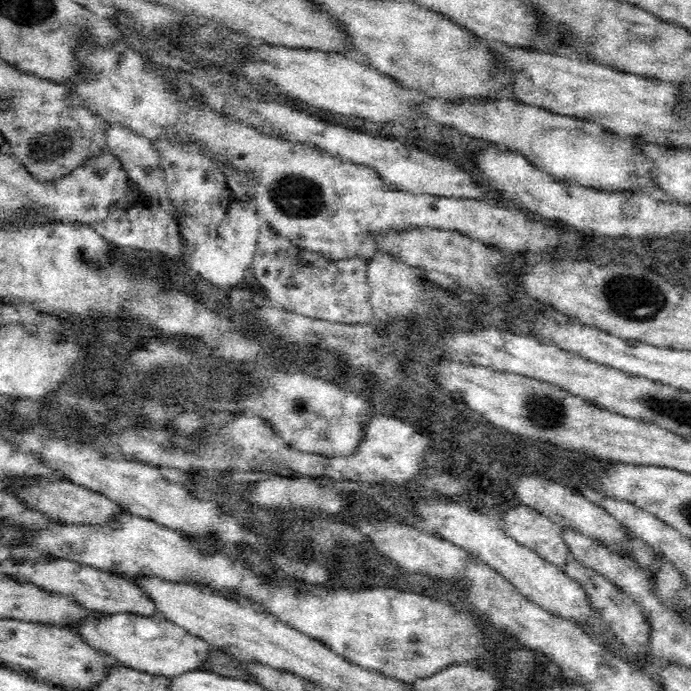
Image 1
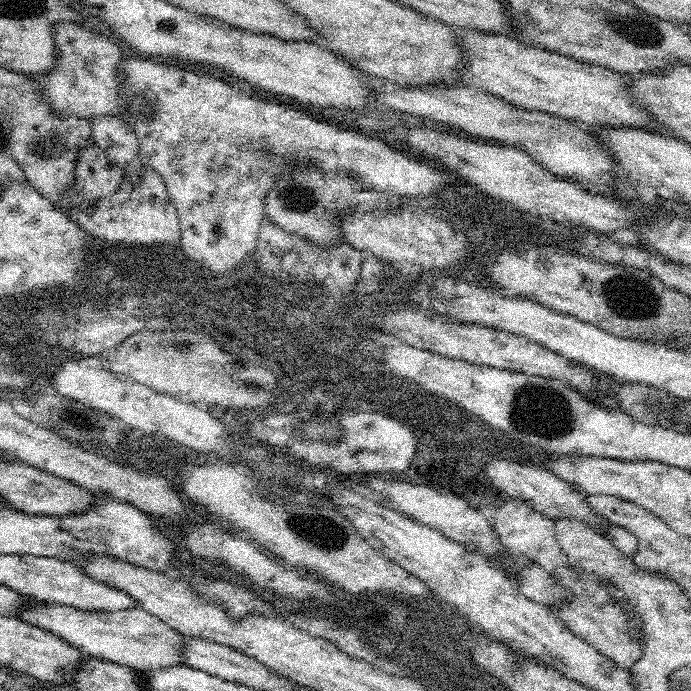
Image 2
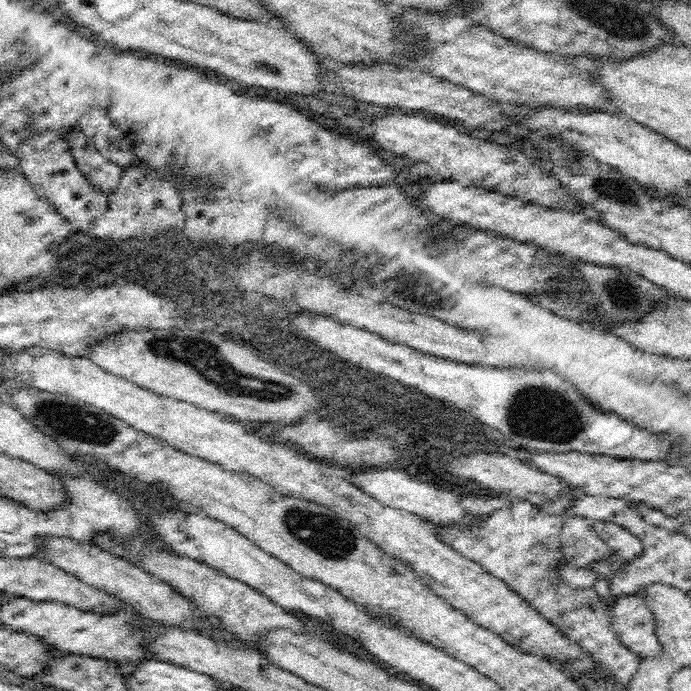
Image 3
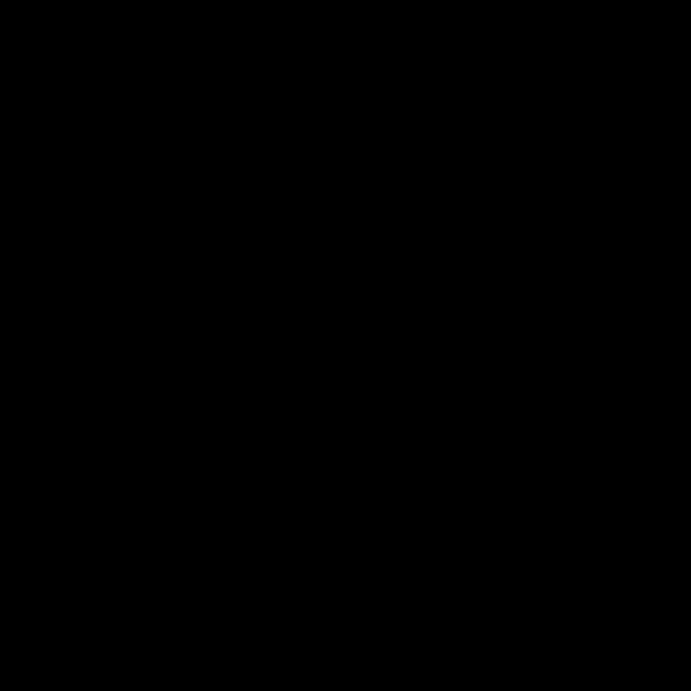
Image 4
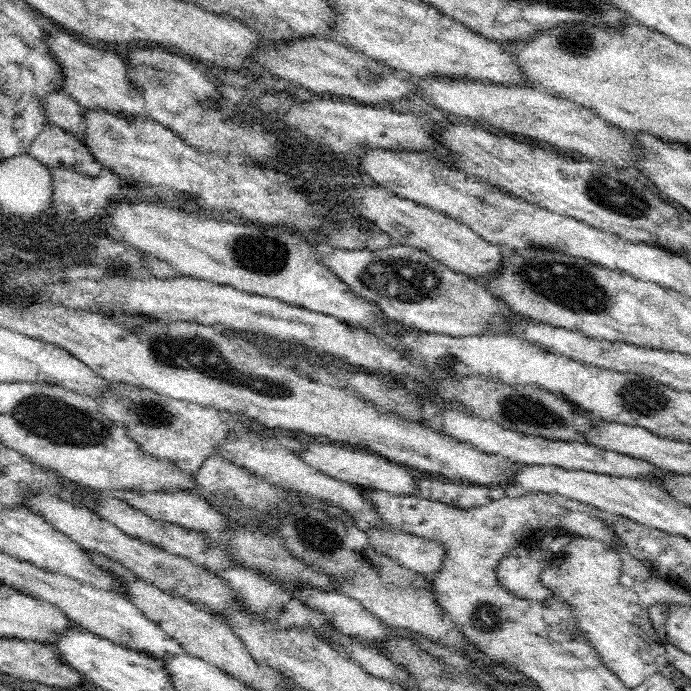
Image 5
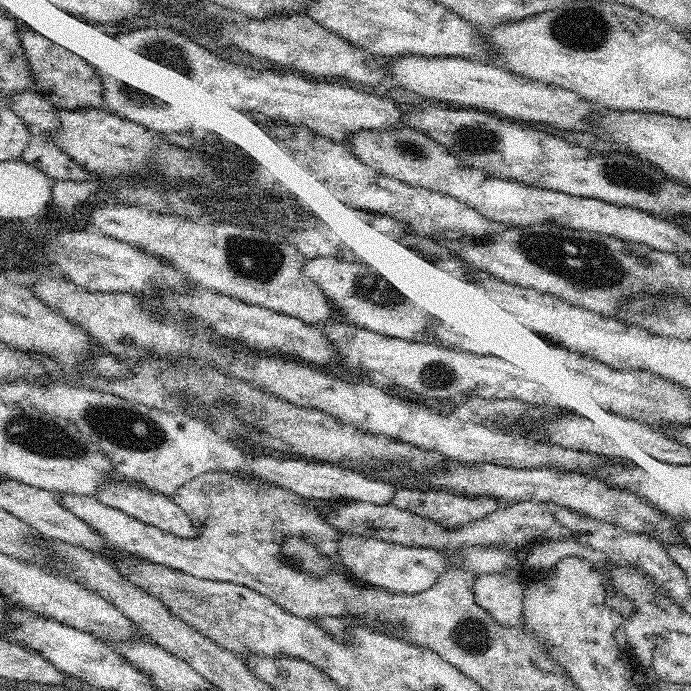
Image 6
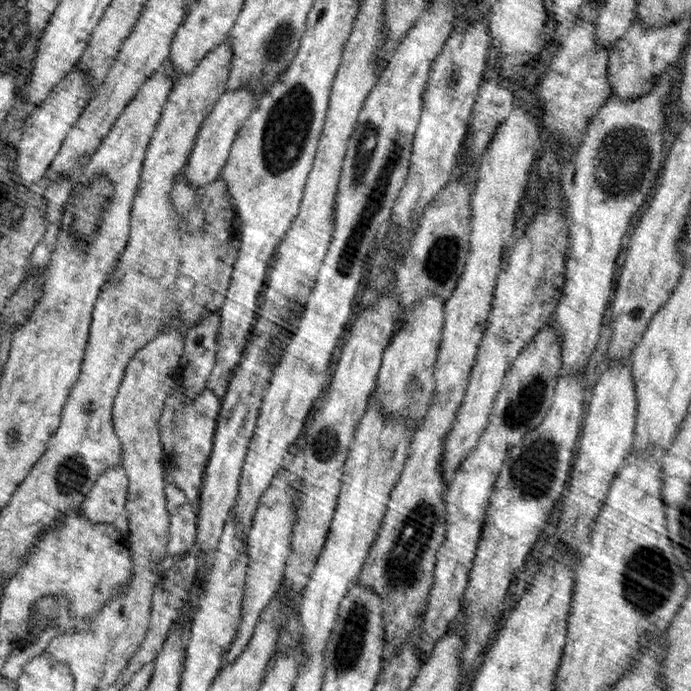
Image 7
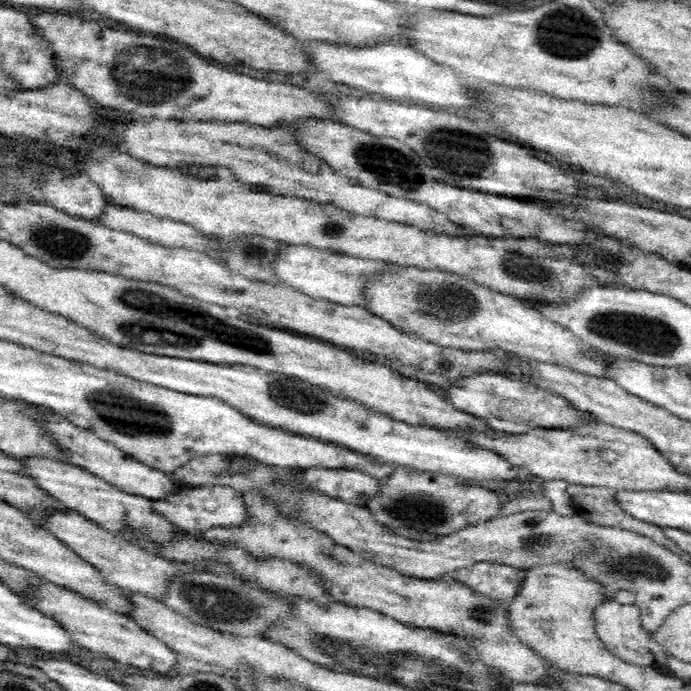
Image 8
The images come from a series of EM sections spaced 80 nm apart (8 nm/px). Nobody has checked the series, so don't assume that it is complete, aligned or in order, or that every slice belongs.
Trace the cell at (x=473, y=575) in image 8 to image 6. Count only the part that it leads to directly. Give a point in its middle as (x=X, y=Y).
(x=502, y=595)

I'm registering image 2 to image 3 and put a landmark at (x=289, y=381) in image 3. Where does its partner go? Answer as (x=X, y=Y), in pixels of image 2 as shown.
(x=283, y=378)

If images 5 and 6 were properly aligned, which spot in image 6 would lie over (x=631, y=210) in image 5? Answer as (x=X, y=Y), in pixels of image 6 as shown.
(x=646, y=189)

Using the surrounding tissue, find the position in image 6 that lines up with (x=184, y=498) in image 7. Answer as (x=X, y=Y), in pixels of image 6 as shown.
(x=494, y=515)

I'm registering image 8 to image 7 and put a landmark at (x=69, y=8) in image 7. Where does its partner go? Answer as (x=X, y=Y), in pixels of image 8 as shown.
(x=17, y=632)

